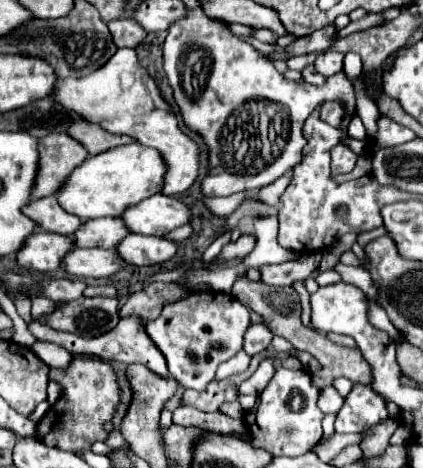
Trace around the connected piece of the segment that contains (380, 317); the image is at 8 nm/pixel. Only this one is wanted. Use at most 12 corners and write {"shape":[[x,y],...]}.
{"shape":[[371,298],[369,322],[375,328],[387,332],[395,342],[401,340],[385,310]]}

